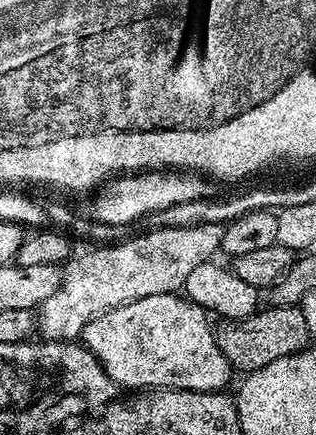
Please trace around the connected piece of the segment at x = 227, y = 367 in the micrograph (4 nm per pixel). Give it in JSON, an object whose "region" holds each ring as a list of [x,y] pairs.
{"region":[[[179,293],[146,296],[145,299],[136,299],[132,303],[110,308],[86,324],[82,333],[82,344],[102,364],[102,368],[112,377],[117,387],[129,386],[132,392],[140,392],[145,388],[224,392],[229,389],[228,381],[234,377],[232,366],[226,356],[222,356],[216,343],[214,322],[208,311],[189,302]]]}

